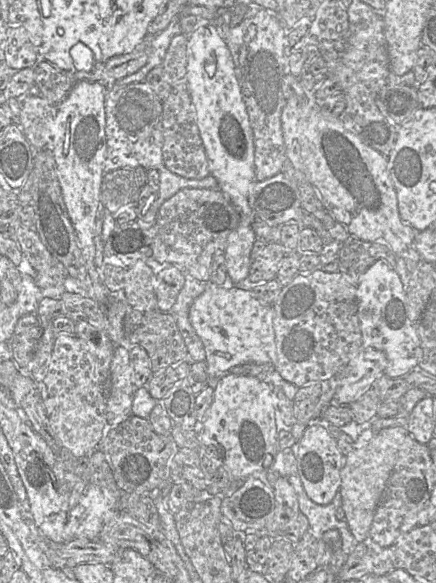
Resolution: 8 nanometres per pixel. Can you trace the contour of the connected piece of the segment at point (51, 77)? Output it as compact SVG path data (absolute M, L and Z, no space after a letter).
M40 59L33 67L35 71L35 85L40 96L52 105L59 105L68 95L77 81L73 75L68 75L51 63Z

